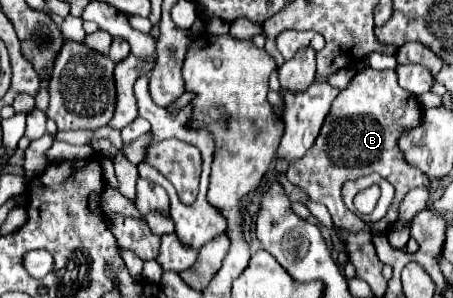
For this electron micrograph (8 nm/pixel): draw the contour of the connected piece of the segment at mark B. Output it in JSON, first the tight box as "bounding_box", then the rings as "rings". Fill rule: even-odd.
{"bounding_box":[287,68,429,234],"rings":[[[373,68],[359,70],[351,78],[349,86],[341,90],[339,98],[333,102],[315,146],[301,160],[289,166],[287,178],[291,184],[299,186],[313,202],[325,204],[329,208],[335,226],[355,234],[361,226],[353,226],[353,214],[345,208],[343,200],[339,198],[339,190],[347,180],[355,180],[359,176],[367,176],[373,172],[381,174],[395,188],[393,206],[385,216],[389,224],[363,226],[363,230],[367,228],[369,232],[389,234],[389,230],[399,220],[399,206],[407,196],[407,192],[411,192],[413,188],[429,186],[429,178],[421,170],[409,166],[397,146],[397,138],[401,136],[401,132],[405,128],[417,126],[419,118],[421,118],[421,106],[417,104],[417,98],[413,94],[399,88],[395,70],[373,70]]]}

